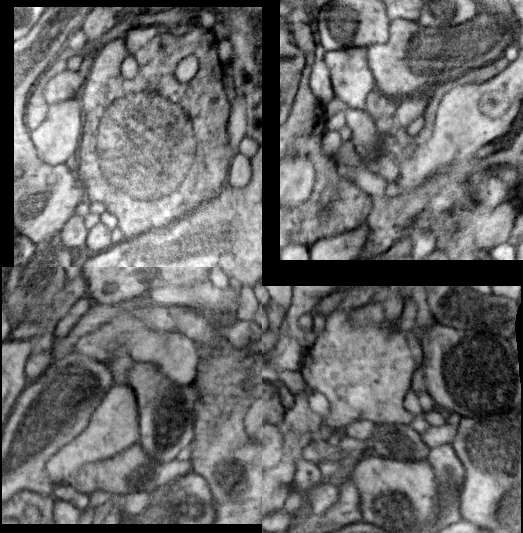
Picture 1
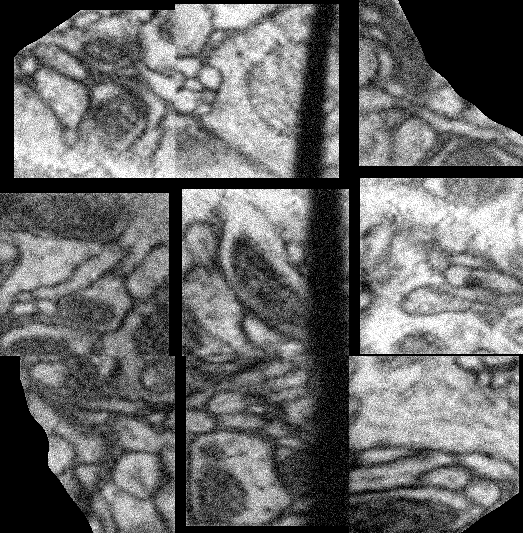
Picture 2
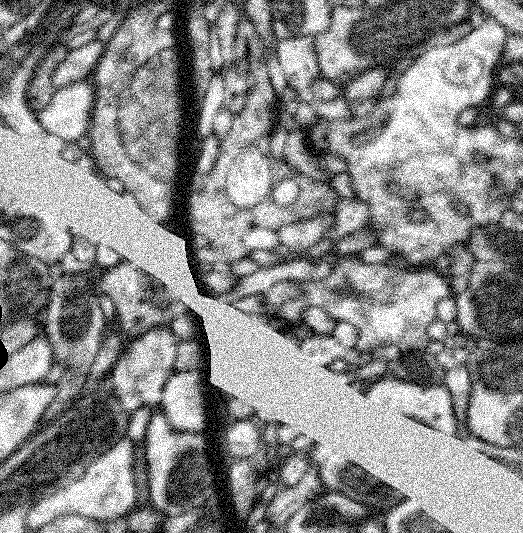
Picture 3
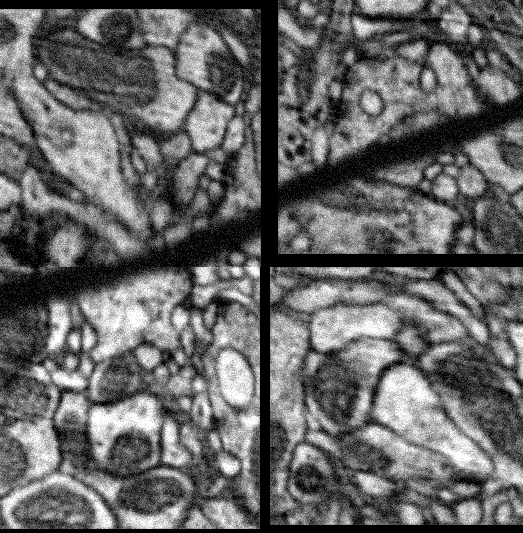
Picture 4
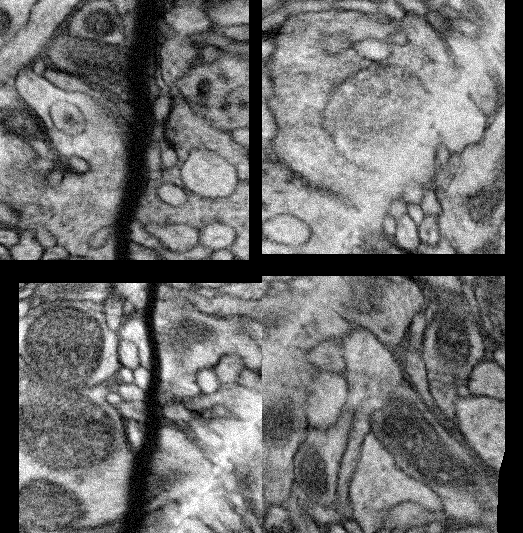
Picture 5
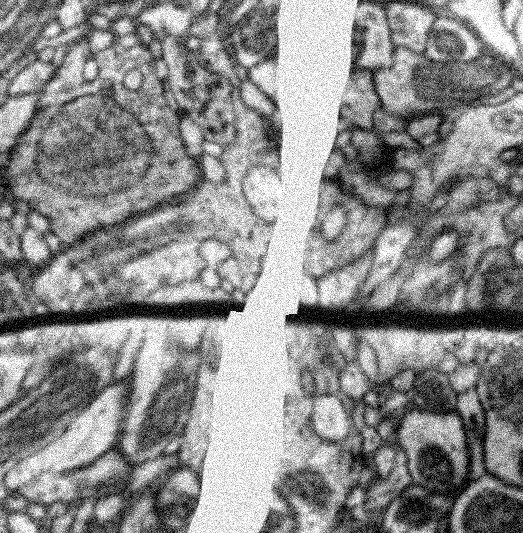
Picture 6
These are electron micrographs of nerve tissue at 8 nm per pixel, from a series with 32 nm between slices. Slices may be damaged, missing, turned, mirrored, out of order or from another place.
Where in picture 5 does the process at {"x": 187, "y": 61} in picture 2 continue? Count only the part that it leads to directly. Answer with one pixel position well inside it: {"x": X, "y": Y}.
{"x": 430, "y": 204}

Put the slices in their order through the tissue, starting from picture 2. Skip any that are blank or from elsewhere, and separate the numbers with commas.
2, 5, 3, 6, 1, 4

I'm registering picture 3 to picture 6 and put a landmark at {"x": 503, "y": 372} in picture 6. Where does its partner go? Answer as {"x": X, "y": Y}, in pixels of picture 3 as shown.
{"x": 495, "y": 353}

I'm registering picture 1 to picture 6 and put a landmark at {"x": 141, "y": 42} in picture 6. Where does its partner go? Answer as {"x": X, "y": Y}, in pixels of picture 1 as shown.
{"x": 200, "y": 27}

